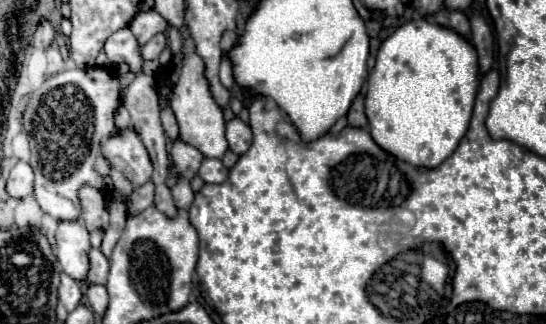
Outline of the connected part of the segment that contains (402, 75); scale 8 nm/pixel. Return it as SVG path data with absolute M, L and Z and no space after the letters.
M426 18L410 20L390 34L376 56L376 66L370 72L366 92L366 116L370 122L370 134L378 146L386 152L410 162L414 166L436 168L440 166L458 146L468 130L476 92L478 92L478 54L476 48L458 32L440 24L428 22Z

